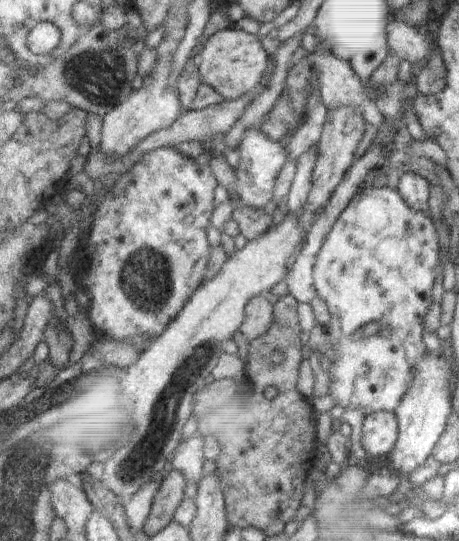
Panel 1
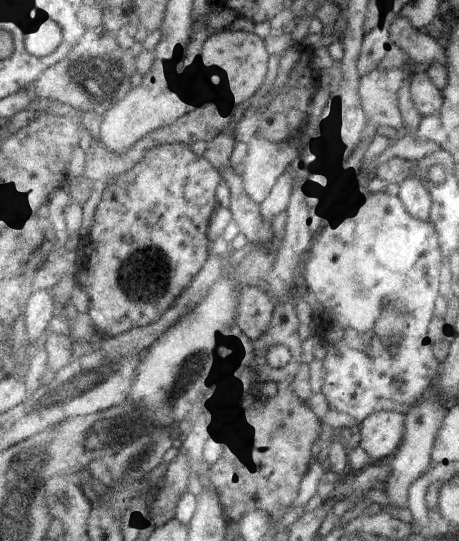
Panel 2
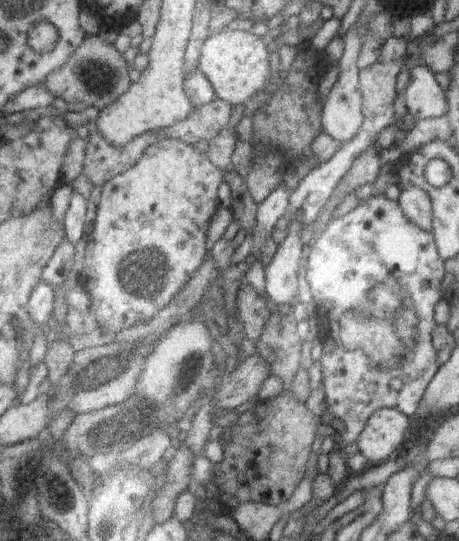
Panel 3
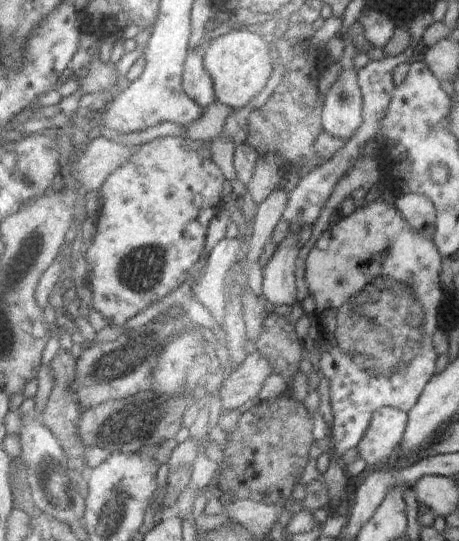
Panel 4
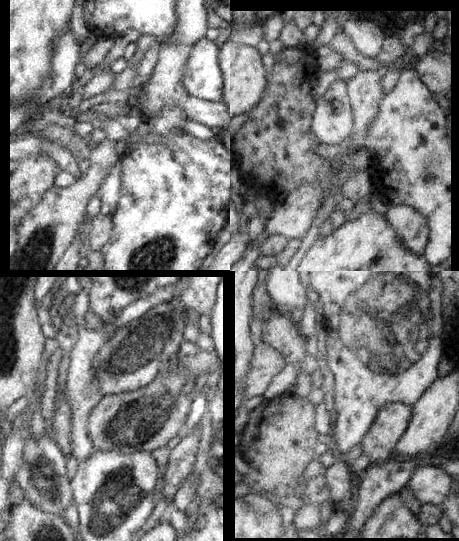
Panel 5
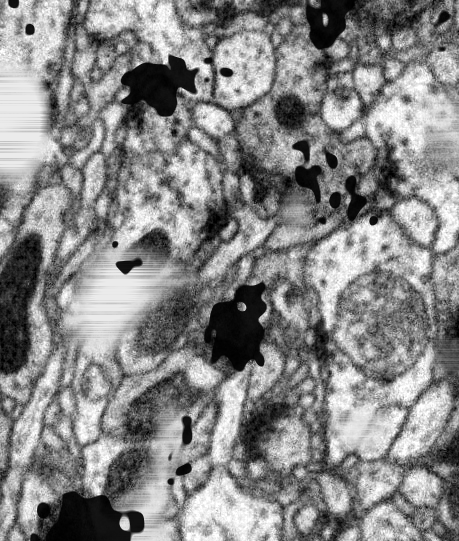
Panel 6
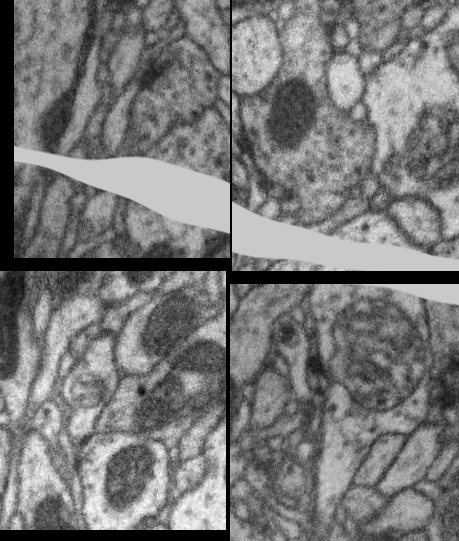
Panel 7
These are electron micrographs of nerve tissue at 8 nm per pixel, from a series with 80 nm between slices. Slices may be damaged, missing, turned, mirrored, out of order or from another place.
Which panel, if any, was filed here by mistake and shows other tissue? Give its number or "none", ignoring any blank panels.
none

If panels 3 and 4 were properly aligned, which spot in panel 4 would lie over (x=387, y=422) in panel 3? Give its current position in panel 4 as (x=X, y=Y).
(x=387, y=422)

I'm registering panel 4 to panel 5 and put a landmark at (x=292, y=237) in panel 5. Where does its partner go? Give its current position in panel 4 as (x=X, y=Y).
(x=301, y=227)

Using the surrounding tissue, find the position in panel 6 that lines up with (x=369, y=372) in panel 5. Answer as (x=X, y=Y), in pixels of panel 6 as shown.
(x=364, y=376)

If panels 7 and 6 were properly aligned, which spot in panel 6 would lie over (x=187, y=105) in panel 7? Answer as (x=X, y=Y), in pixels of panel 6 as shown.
(x=168, y=144)

